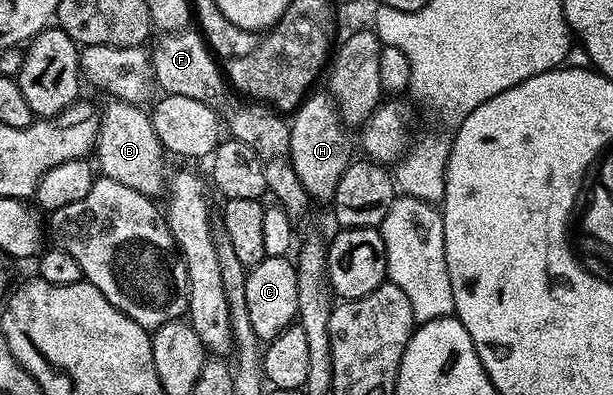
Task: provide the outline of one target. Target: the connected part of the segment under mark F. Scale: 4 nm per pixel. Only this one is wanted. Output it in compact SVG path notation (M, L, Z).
M185 30L165 33L159 38L154 50L151 49L150 59L153 79L165 95L192 98L207 104L221 98L226 89L224 74L200 33Z

